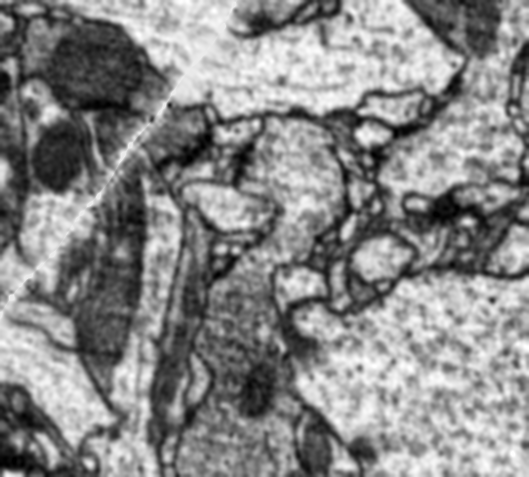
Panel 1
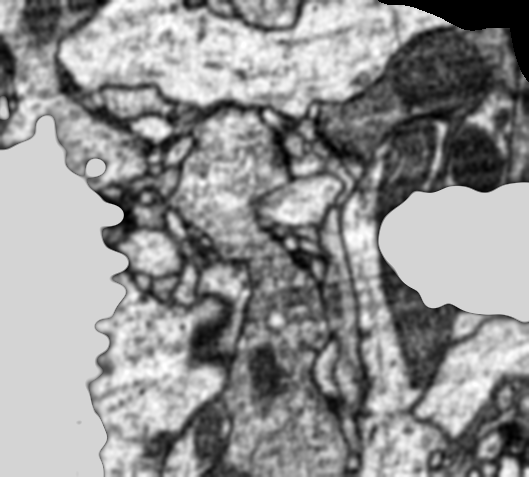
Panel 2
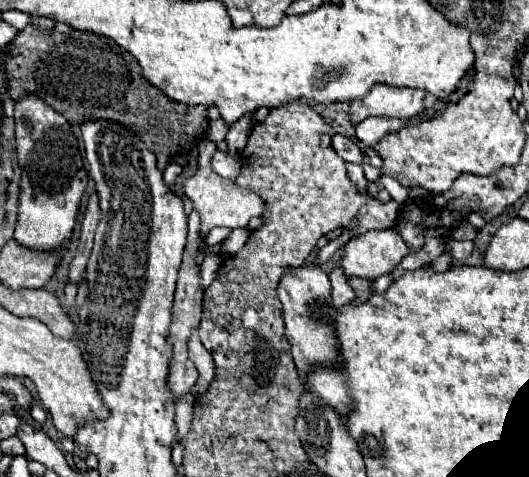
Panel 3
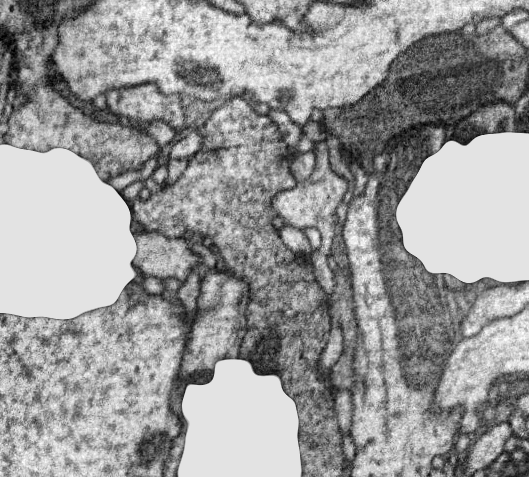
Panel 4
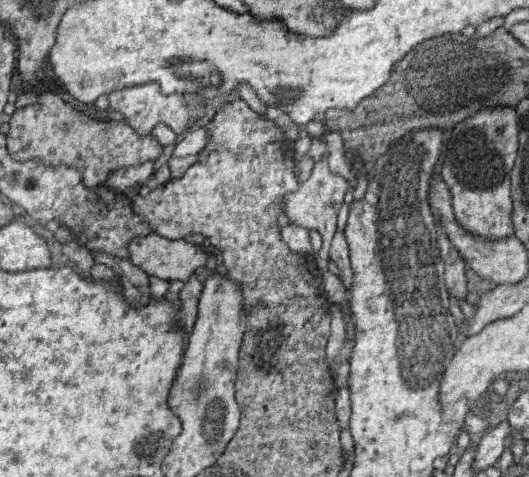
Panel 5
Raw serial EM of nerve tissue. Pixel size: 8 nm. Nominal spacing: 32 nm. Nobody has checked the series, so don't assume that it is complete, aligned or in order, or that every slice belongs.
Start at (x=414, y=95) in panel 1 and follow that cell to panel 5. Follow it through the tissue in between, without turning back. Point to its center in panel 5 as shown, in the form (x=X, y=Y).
(x=144, y=106)

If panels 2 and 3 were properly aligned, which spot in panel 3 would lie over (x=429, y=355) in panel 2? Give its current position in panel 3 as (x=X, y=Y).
(x=99, y=355)

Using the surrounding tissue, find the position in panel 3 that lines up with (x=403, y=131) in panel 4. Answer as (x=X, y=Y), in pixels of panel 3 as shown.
(x=125, y=131)

